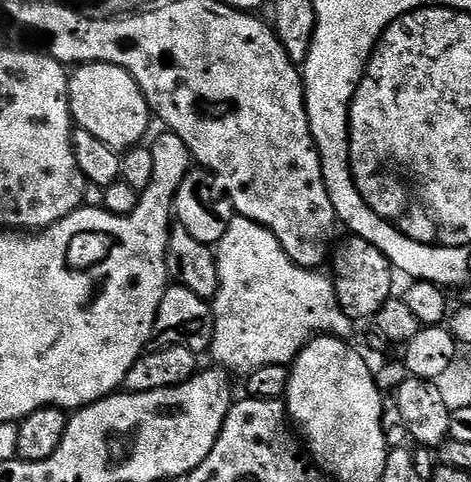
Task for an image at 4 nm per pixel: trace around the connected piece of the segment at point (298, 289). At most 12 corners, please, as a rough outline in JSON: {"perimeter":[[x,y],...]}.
{"perimeter":[[233,216],[215,246],[215,364],[291,366],[351,338],[333,282]]}

